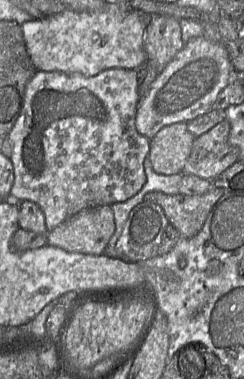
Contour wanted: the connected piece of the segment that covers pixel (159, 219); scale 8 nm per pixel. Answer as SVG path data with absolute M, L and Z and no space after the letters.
M143 200L129 213L117 240L119 258L138 263L158 255L164 232L170 224L163 209Z

